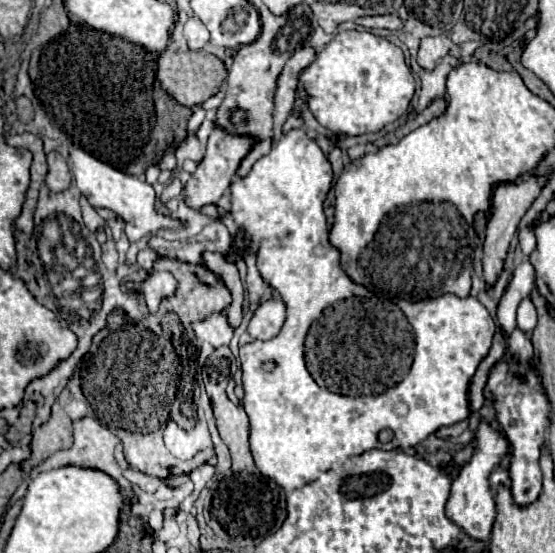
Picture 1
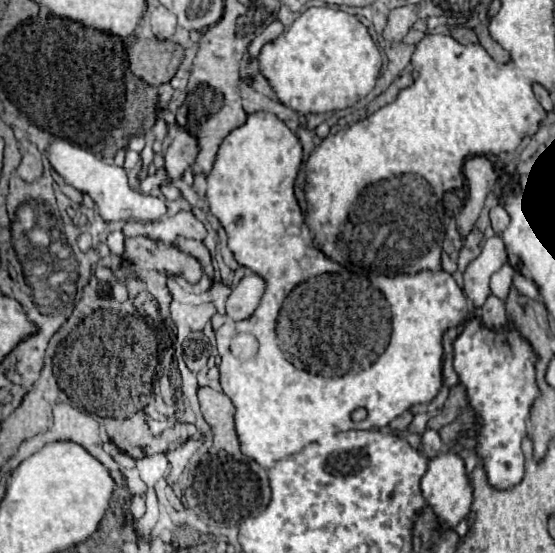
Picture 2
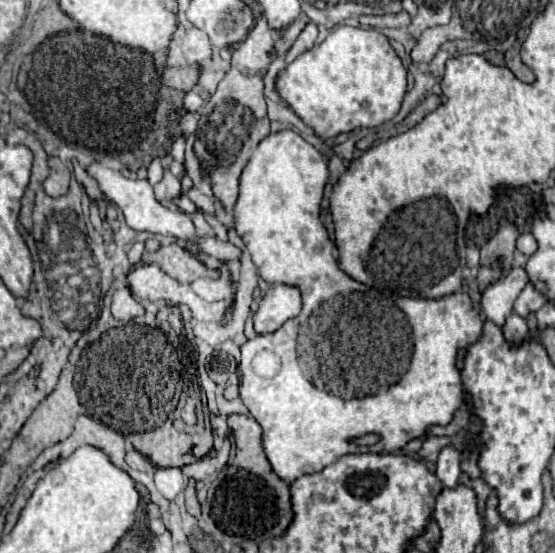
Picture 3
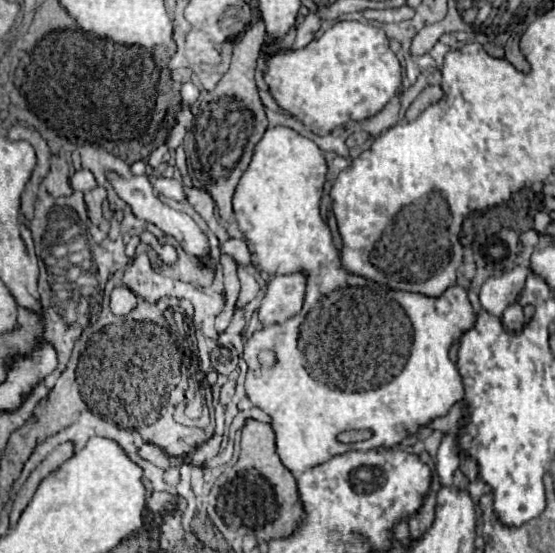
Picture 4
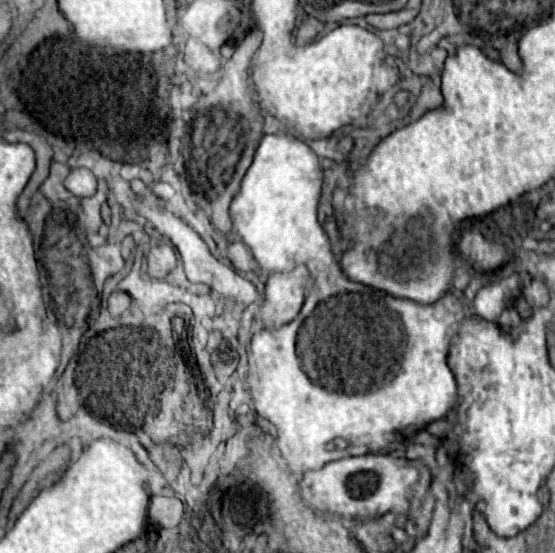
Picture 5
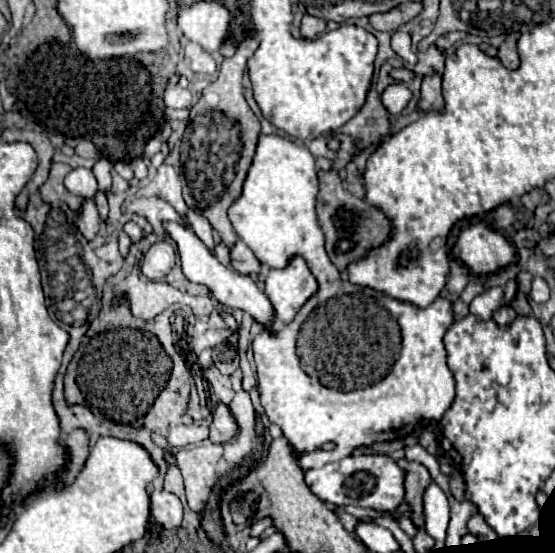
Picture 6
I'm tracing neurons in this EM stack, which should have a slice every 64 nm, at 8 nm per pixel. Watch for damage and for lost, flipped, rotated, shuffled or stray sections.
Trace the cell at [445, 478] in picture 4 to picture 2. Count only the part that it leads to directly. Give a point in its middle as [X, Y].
[431, 445]

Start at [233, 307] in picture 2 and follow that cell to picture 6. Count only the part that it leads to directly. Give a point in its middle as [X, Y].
[289, 287]

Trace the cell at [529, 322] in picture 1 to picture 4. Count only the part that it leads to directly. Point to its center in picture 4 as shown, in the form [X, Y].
[536, 292]

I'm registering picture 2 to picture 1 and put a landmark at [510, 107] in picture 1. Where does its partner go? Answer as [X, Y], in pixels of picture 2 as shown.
[480, 82]

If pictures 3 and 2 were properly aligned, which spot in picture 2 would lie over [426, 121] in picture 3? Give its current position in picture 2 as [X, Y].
[396, 98]

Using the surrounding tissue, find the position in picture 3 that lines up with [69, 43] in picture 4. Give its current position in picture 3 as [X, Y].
[68, 47]

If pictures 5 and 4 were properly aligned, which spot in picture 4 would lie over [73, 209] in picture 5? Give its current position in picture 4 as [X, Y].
[74, 205]

